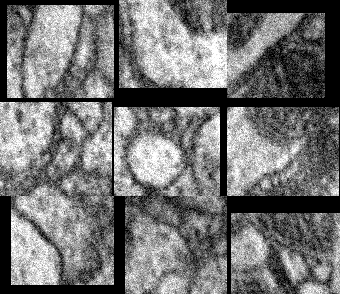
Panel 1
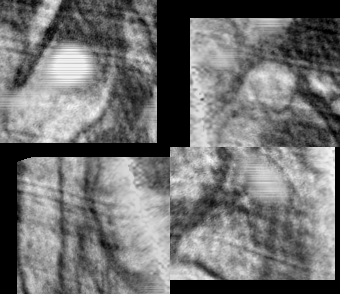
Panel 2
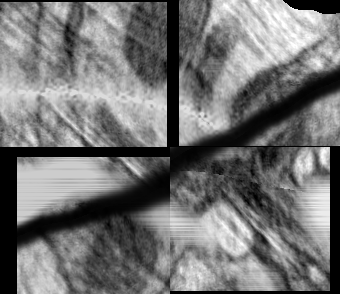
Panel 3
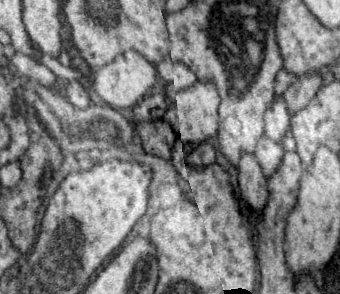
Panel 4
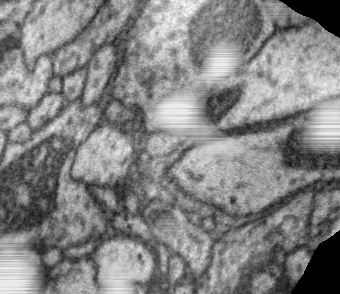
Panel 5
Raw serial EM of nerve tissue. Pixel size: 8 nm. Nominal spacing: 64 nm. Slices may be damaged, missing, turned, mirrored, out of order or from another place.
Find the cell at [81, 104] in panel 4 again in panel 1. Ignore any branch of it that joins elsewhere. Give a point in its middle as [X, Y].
[296, 268]

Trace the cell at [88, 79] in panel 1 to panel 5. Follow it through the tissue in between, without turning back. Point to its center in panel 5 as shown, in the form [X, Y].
[73, 86]

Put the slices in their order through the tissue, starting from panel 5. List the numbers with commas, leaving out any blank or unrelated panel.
5, 4, 3, 2, 1

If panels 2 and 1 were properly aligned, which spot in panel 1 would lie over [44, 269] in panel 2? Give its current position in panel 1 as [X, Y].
[48, 73]

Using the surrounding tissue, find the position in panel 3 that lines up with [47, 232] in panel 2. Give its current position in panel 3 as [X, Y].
[11, 60]

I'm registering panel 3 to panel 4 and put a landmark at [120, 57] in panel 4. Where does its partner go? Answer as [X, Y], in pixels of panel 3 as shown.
[223, 258]

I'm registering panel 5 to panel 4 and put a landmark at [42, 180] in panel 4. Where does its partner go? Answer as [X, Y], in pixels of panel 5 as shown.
[254, 227]

